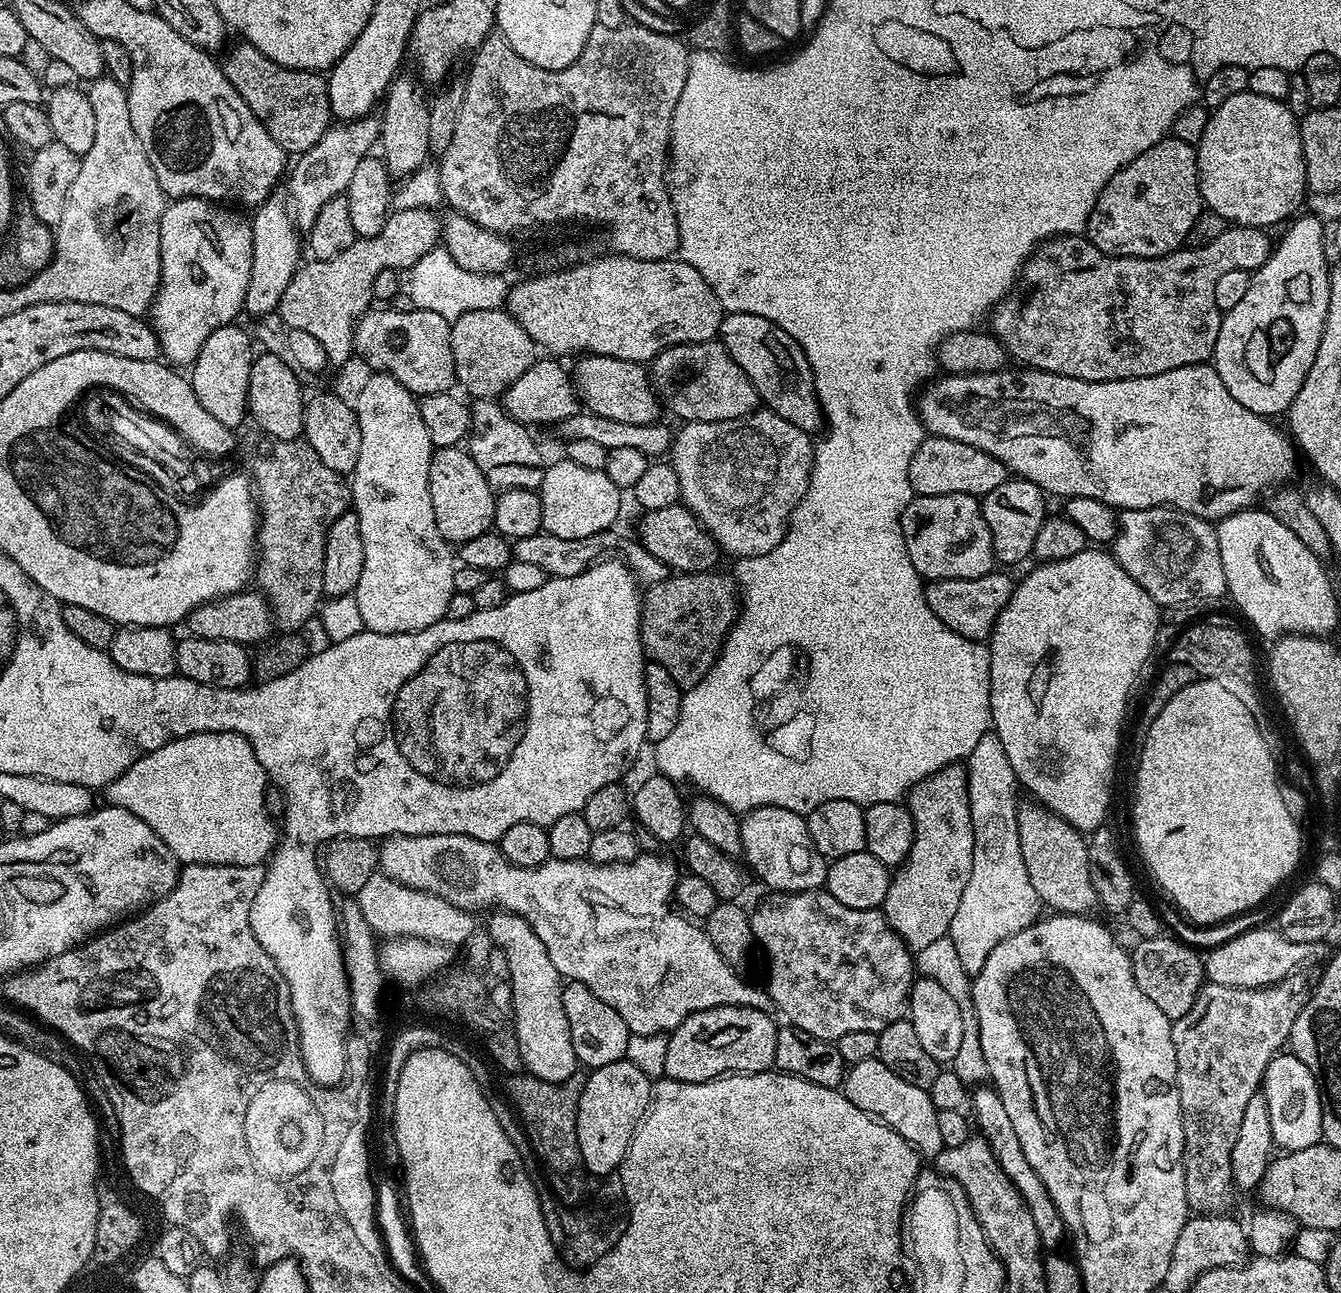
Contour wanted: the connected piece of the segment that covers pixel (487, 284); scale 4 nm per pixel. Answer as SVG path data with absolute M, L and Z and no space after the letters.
M437 246L426 255L423 255L410 270L409 276L410 298L413 302L411 305L419 311L439 314L450 322L459 320L462 314L469 313L470 310L498 309L507 303L510 284L509 281L506 282L504 280L506 278L501 273L490 275L468 271L458 265L458 262L454 261L453 256L449 254L447 248L443 246Z

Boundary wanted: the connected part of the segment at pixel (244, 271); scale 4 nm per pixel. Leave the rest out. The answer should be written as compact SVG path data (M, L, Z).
M187 196L184 200L173 199L165 207L160 223L160 288L156 291L156 298L152 301L150 309L150 323L160 343L160 351L163 359L172 366L191 365L198 358L198 350L202 350L202 342L214 334L216 328L221 328L233 323L236 315L241 315L246 298L246 286L250 282L250 262L252 261L252 225L247 219L239 216L239 211L228 206L217 206L211 200L200 200L196 196Z

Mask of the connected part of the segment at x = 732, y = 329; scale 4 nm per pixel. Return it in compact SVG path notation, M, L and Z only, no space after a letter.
M729 312L720 327L719 339L730 358L742 366L746 378L752 380L767 411L776 412L786 418L786 422L794 422L794 426L803 432L816 434L821 431L825 419L820 411L812 367L802 346L798 346L786 330L774 326L774 322L766 318L758 318L758 314Z

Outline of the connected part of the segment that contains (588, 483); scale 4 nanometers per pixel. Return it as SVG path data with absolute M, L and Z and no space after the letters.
M560 458L557 464L549 463L538 489L542 502L543 531L558 538L590 538L590 534L607 532L613 527L620 512L621 489L610 482L605 472L586 470L574 466L567 458Z

